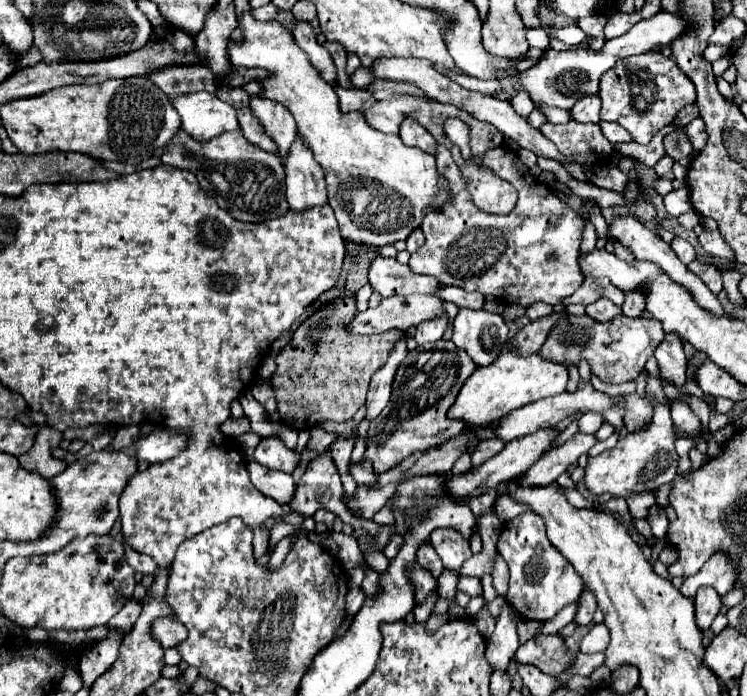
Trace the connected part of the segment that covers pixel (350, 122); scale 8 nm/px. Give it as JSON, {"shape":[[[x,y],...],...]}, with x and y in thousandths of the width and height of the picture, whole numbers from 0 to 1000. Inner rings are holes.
{"shape":[[[331,17],[320,26],[320,40],[325,43],[328,52],[325,52],[323,63],[307,63],[307,86],[315,98],[352,98],[352,101],[363,103],[360,112],[347,118],[352,124],[349,138],[379,149],[392,164],[400,195],[419,216],[424,236],[435,247],[440,293],[448,302],[448,313],[454,319],[454,330],[462,345],[473,345],[481,351],[483,348],[499,351],[499,353],[545,345],[548,336],[564,325],[572,299],[590,302],[596,293],[604,293],[606,279],[604,279],[598,256],[593,256],[593,250],[588,250],[588,244],[585,244],[582,224],[572,221],[561,213],[542,210],[537,204],[537,198],[529,193],[513,193],[507,187],[499,187],[483,161],[456,164],[448,126],[438,124],[438,118],[432,118],[432,112],[427,112],[427,103],[416,95],[411,78],[406,72],[400,72],[392,49],[384,40],[379,40],[368,29],[347,32],[336,23],[336,17]],[[534,282],[539,287],[529,290]]]}

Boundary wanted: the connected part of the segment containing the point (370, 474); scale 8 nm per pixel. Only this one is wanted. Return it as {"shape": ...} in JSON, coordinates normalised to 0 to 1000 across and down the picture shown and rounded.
{"shape":[[[481,664],[481,667],[470,670],[470,684],[475,687],[475,693],[481,698],[497,698],[505,690],[505,681],[499,678],[497,667],[491,667],[491,664]]]}

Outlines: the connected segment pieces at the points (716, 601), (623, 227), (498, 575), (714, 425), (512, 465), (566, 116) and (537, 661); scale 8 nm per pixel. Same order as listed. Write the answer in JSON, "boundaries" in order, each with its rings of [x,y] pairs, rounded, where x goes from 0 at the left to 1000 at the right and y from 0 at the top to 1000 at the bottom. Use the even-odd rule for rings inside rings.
{"boundaries":[[[[936,845],[930,853],[930,894],[938,905],[949,905],[954,888],[963,882],[965,876],[965,859],[963,853],[952,845]]],[[[845,310],[821,313],[821,316],[813,322],[813,339],[815,339],[818,345],[831,348],[831,353],[837,353],[839,359],[845,359],[845,365],[847,365],[850,371],[880,376],[880,379],[888,385],[888,391],[893,391],[893,394],[898,397],[898,402],[914,408],[914,411],[930,425],[930,431],[933,431],[944,445],[949,445],[949,448],[954,448],[954,451],[971,451],[968,443],[965,443],[965,437],[963,437],[963,431],[960,431],[960,425],[952,422],[952,420],[946,417],[946,411],[944,411],[930,394],[925,394],[922,388],[917,388],[917,379],[909,376],[909,371],[906,371],[904,365],[898,365],[898,356],[896,356],[893,348],[888,348],[874,330],[869,330],[869,328],[866,328],[863,322],[858,322],[855,316],[845,313]]],[[[665,796],[660,802],[660,819],[657,819],[657,828],[660,828],[660,845],[665,848],[668,856],[676,859],[679,853],[679,830],[681,830],[681,819],[679,819],[679,810],[673,807],[673,802]]],[[[948,568],[946,580],[950,591],[949,618],[952,621],[960,621],[960,618],[971,615],[971,609],[973,609],[973,595],[963,595],[960,589],[954,589],[954,585],[952,583],[953,576],[954,572],[952,572],[952,568]]],[[[730,615],[730,618],[719,618],[716,624],[700,626],[695,632],[681,635],[673,649],[668,649],[665,655],[660,655],[655,664],[647,664],[647,670],[639,670],[636,675],[628,675],[622,681],[614,684],[601,684],[598,687],[598,710],[604,710],[604,716],[631,716],[631,710],[647,710],[647,704],[652,701],[665,701],[673,693],[681,693],[687,687],[692,687],[692,681],[700,681],[714,664],[719,664],[735,644],[735,638],[748,626],[748,621]]],[[[718,151],[718,154],[732,168],[734,174],[740,178],[756,178],[764,171],[763,161],[756,157],[734,154],[731,151]]],[[[716,914],[705,920],[689,940],[695,954],[719,957],[735,971],[748,971],[767,957],[770,940],[764,940],[751,914]]]]}

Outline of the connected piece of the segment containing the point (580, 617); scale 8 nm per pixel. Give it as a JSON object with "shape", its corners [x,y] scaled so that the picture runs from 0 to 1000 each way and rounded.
{"shape":[[[780,845],[780,853],[778,853],[775,862],[772,862],[772,882],[770,882],[770,891],[767,891],[767,894],[770,894],[772,899],[786,899],[786,897],[791,897],[797,876],[799,876],[797,856],[791,853],[791,848]]]}

